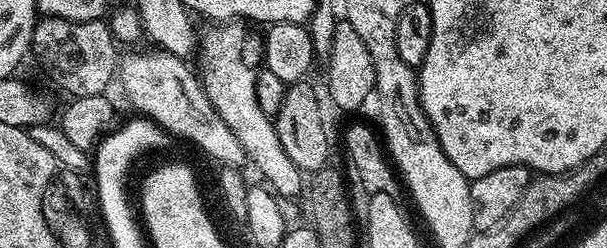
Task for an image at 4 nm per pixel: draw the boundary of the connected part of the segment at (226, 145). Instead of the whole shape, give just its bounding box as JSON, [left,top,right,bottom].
[118,48,248,168]

